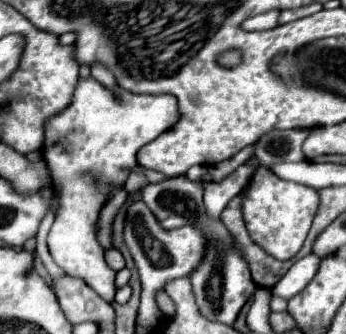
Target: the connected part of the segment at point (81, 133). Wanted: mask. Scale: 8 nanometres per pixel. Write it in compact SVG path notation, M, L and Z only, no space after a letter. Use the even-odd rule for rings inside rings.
M89 77L79 79L71 105L45 125L43 157L59 195L59 211L49 231L49 251L67 275L83 279L107 303L115 297L115 271L107 267L103 247L95 241L97 215L111 187L125 183L137 151L157 139L177 119L179 111L173 95L131 95L121 87L111 91ZM83 175L93 179L93 189L85 189L85 183L79 183Z

